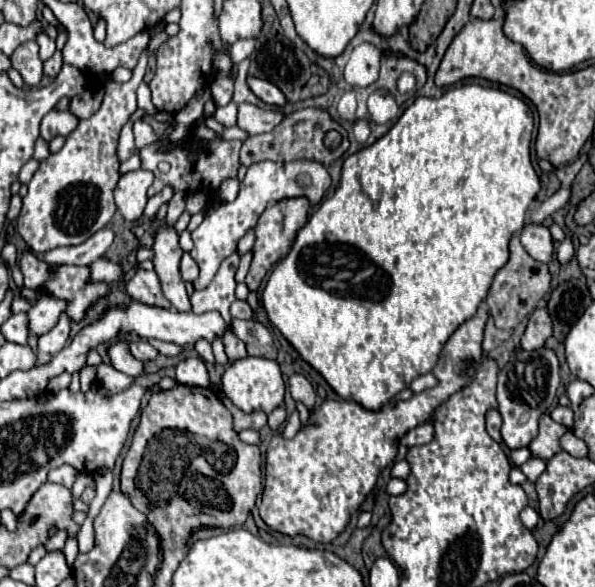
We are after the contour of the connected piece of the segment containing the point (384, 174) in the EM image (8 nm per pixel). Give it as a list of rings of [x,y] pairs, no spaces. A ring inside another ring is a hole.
[[[463,84],[459,88],[447,90],[439,98],[417,96],[415,102],[401,114],[401,118],[383,138],[355,152],[343,162],[339,188],[331,198],[321,202],[321,206],[315,210],[309,222],[299,230],[299,240],[295,238],[291,252],[273,268],[261,294],[261,302],[269,322],[299,352],[299,356],[325,378],[325,382],[341,398],[345,400],[351,398],[369,410],[377,410],[381,404],[387,404],[397,392],[407,388],[413,378],[431,372],[449,336],[463,322],[473,318],[479,302],[489,292],[495,272],[507,264],[509,240],[515,232],[523,228],[527,208],[535,200],[541,188],[529,156],[531,132],[533,132],[533,116],[529,106],[521,98],[489,86]]]

